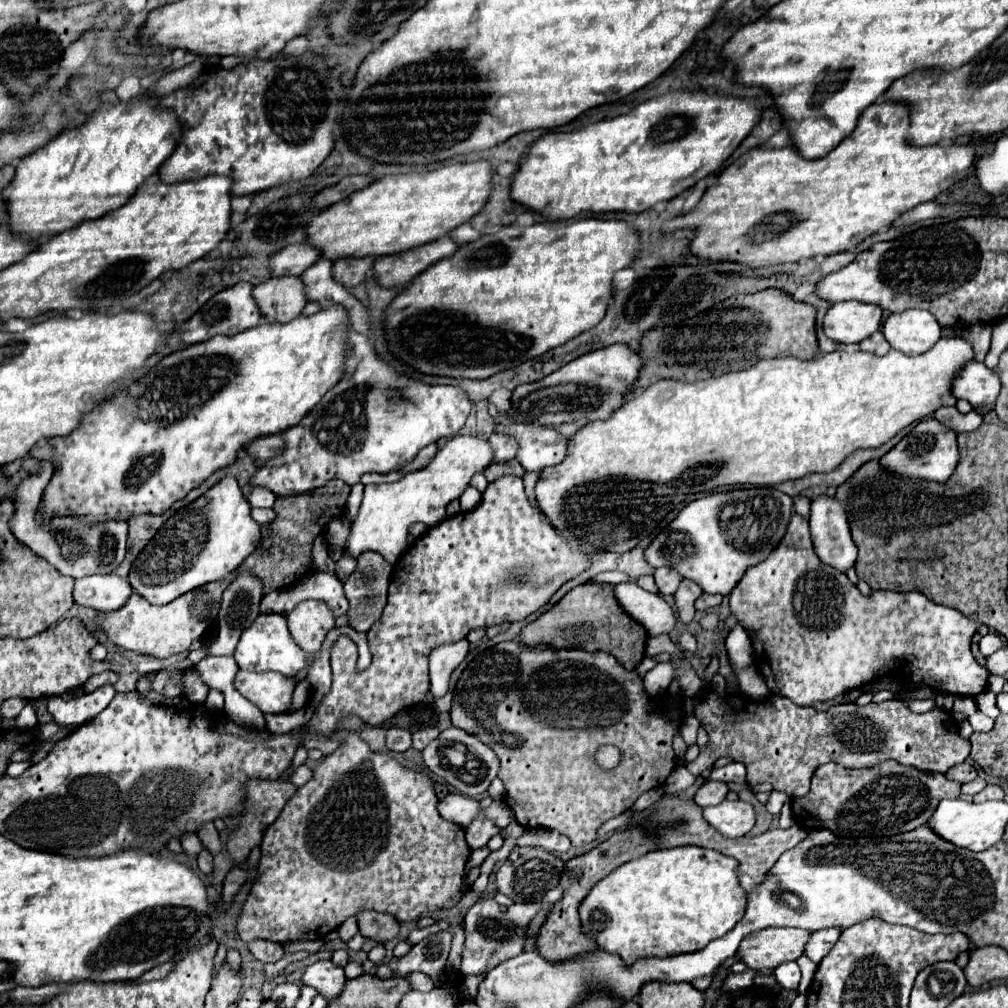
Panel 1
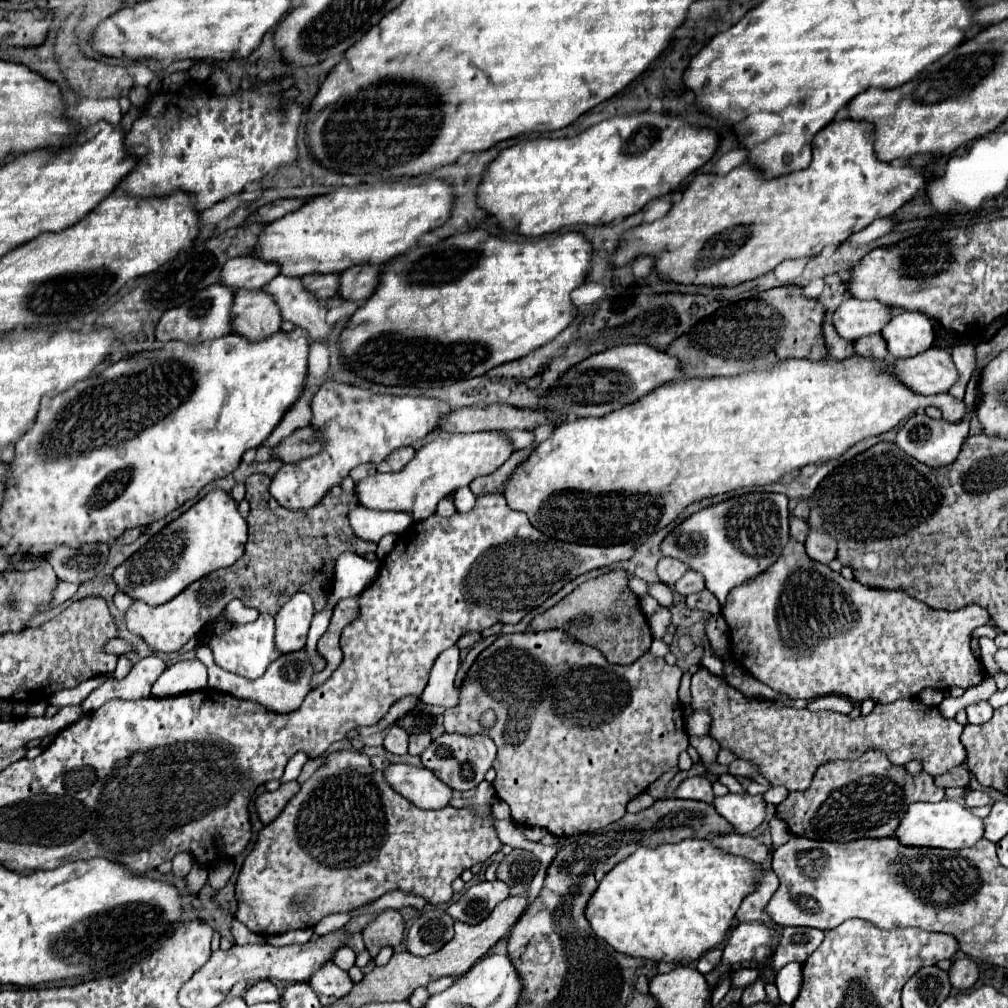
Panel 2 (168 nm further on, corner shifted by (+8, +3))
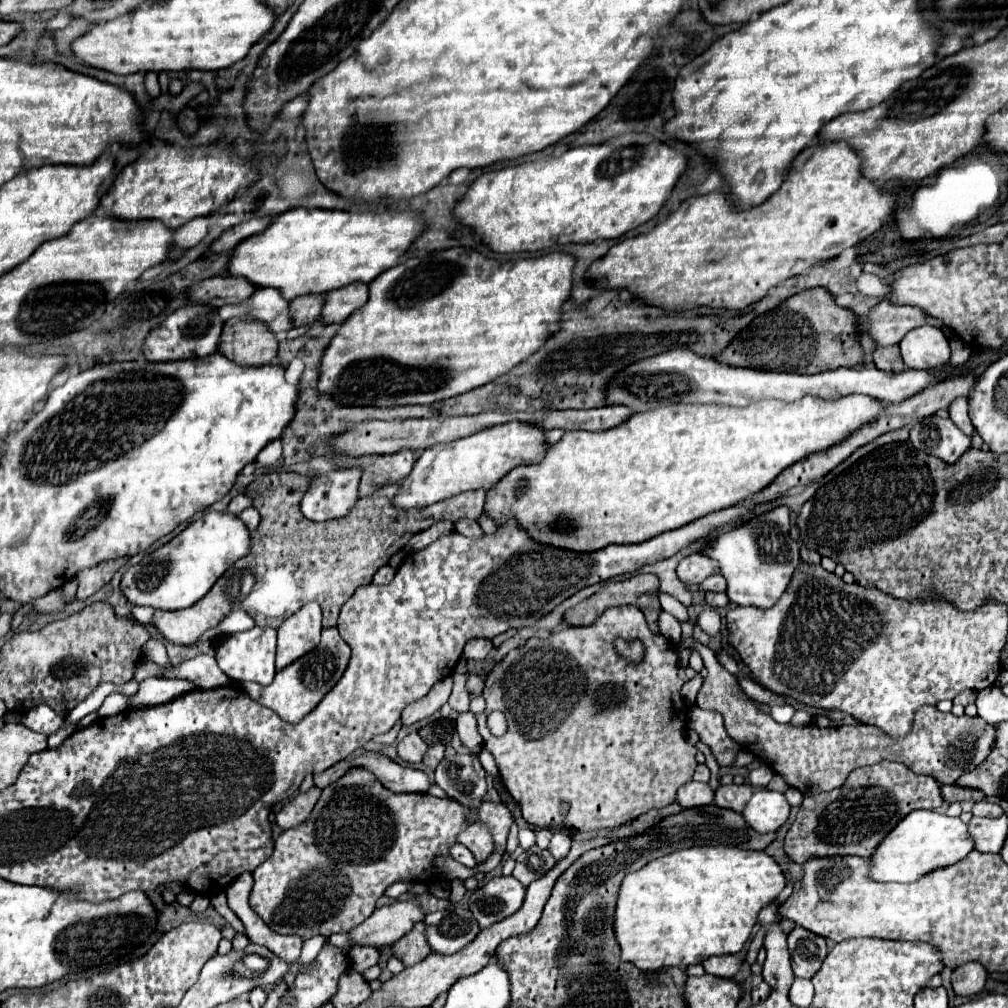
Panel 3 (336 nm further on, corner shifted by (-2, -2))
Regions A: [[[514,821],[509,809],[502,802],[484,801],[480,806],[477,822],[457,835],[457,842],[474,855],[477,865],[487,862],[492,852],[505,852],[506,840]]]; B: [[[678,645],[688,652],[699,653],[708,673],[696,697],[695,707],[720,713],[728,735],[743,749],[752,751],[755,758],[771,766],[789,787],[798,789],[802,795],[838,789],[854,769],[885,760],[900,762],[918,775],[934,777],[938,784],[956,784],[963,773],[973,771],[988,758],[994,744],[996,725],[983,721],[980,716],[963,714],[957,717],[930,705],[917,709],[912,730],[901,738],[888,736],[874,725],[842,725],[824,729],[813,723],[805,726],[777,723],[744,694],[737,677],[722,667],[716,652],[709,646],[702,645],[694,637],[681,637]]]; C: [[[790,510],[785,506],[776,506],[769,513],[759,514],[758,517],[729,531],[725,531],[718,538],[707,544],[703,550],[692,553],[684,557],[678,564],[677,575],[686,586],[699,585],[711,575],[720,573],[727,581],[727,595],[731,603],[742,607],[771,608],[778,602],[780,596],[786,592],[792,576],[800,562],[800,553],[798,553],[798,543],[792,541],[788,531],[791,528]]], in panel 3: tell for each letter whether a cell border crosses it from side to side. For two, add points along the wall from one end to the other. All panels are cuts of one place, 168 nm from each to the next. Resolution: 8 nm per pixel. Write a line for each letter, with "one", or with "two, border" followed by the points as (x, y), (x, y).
A: two, border (477, 822), (483, 823), (486, 826), (493, 839), (495, 849)
B: one
C: two, border (700, 552), (713, 558), (718, 564), (719, 571)

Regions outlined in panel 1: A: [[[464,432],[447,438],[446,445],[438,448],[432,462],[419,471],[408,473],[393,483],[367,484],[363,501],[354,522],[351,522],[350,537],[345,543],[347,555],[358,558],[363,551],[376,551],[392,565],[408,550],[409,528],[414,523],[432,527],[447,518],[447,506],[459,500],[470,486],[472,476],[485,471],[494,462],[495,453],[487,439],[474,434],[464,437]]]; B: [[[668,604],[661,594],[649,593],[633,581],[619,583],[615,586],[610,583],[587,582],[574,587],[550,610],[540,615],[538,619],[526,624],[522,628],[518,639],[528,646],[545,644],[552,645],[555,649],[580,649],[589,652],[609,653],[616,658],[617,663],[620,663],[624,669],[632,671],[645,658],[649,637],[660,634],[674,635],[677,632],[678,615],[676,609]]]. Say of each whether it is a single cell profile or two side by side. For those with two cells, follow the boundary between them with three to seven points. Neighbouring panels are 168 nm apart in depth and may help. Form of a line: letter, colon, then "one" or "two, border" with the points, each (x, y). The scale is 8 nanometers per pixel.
A: one
B: two, border (615, 586), (614, 594), (617, 602), (645, 629), (649, 636)

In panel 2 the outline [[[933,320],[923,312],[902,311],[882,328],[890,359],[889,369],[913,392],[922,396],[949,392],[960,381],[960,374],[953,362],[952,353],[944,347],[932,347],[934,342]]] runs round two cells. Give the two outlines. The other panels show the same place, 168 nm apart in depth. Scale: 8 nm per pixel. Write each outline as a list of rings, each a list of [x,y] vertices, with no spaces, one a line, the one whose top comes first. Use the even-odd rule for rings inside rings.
[[[902,311],[882,328],[889,357],[891,359],[905,359],[917,356],[928,350],[934,342],[933,320],[923,312]]]
[[[931,347],[911,358],[888,361],[891,372],[922,396],[949,392],[960,381],[952,353],[944,347]]]

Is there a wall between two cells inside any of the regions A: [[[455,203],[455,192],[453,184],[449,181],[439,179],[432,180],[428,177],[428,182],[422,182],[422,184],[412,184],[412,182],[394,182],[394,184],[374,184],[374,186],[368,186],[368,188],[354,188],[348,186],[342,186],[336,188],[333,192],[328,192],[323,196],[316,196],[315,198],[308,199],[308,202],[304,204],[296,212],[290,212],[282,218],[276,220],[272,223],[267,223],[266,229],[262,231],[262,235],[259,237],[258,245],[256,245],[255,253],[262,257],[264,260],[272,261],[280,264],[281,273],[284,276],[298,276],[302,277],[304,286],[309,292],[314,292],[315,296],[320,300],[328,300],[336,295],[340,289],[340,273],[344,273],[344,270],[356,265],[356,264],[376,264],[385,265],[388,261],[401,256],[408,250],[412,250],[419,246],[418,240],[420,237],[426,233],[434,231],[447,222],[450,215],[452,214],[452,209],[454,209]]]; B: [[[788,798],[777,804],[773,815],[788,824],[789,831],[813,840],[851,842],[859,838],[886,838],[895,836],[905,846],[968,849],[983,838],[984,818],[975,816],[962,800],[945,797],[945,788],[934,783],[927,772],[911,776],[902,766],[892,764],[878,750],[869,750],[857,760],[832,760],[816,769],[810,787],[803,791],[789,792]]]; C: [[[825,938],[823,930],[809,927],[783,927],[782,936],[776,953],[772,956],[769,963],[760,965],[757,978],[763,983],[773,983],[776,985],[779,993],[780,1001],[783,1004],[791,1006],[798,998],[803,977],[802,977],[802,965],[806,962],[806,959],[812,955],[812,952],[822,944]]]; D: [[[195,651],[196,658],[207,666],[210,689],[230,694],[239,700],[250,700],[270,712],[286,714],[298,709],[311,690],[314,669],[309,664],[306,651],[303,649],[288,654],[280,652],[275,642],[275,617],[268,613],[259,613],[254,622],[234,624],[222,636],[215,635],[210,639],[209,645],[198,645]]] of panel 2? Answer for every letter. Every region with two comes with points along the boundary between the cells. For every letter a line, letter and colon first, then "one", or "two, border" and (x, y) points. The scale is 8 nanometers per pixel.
A: two, border (339, 273), (336, 271), (313, 272), (307, 273), (302, 277)
B: two, border (944, 797), (937, 801), (915, 801), (901, 817), (895, 829), (895, 835)
C: two, border (801, 965), (797, 961), (788, 962), (774, 976), (773, 982)
D: two, border (209, 645), (212, 659), (218, 665), (228, 671), (249, 678), (261, 675), (283, 654)

